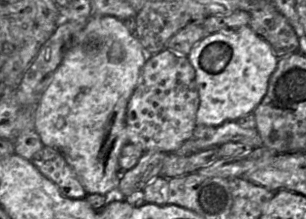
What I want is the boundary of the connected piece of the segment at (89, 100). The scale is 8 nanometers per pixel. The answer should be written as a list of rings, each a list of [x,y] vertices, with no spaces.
[[[114,16],[92,18],[72,37],[71,47],[66,52],[61,64],[55,71],[51,82],[41,96],[35,113],[35,130],[40,135],[44,146],[55,148],[64,155],[66,161],[73,168],[79,180],[83,184],[87,194],[107,195],[108,192],[117,188],[119,185],[121,176],[119,174],[118,161],[123,146],[129,143],[125,127],[127,106],[135,88],[137,87],[140,73],[147,60],[148,55],[145,53],[145,49],[143,48],[141,42],[130,32],[124,21]]]

